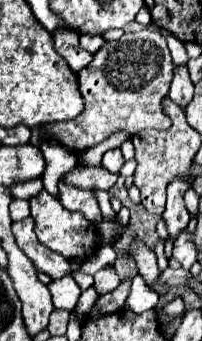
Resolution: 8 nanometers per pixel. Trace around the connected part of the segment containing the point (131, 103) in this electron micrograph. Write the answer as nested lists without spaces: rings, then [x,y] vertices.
[[[140,29],[134,33],[124,33],[118,41],[104,43],[104,47],[94,55],[92,65],[78,73],[84,111],[72,121],[48,123],[44,129],[52,133],[54,141],[72,153],[86,151],[120,129],[126,129],[132,135],[140,133],[142,129],[168,129],[172,121],[162,111],[162,99],[168,95],[172,77],[174,67],[170,61],[170,51],[160,31]]]

